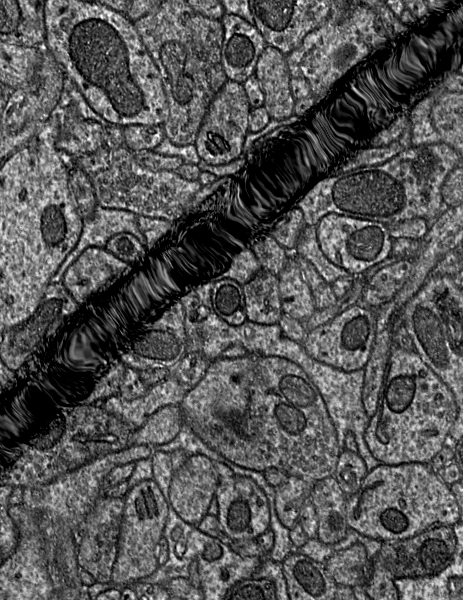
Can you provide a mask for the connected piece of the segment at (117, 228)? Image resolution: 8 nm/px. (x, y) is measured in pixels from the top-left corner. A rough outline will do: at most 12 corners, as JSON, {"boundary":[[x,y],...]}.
{"boundary":[[97,204],[82,219],[77,245],[51,283],[62,283],[67,268],[88,247],[104,248],[119,233],[143,240],[138,215]]}

